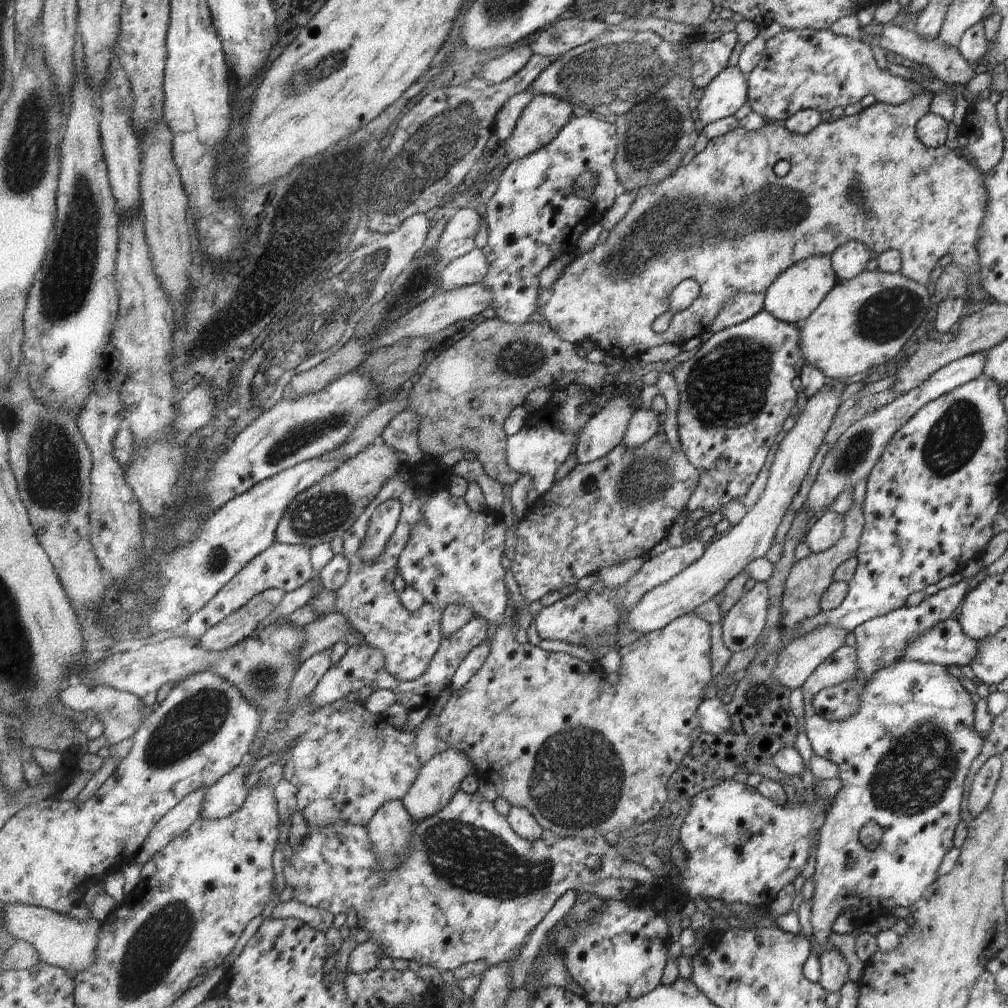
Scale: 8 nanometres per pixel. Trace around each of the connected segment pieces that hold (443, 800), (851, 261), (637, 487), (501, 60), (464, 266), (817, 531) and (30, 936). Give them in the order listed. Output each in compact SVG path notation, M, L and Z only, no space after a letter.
M449 745L445 751L437 754L431 762L422 766L418 780L400 801L403 802L415 822L426 821L427 818L433 818L441 810L445 810L447 805L451 804L455 794L460 791L461 780L473 773L473 762L459 748Z
M845 242L833 250L828 257L837 280L849 280L865 271L869 250L861 242Z
M662 428L659 434L635 450L621 444L605 458L589 464L577 463L549 492L539 497L515 530L516 547L510 570L520 594L529 602L537 602L545 594L577 584L589 574L597 575L605 567L653 555L655 546L667 538L675 519L701 484L698 467L683 450L675 450Z
M529 45L511 48L506 54L482 64L478 76L483 80L487 80L487 82L491 82L491 84L505 82L513 78L513 75L517 72L521 72L529 64L532 56L533 50Z
M476 248L469 254L450 262L439 274L441 290L457 290L463 286L482 283L489 274L489 262L483 249Z
M828 508L816 515L804 534L804 542L810 553L819 553L831 548L843 532L843 519L839 513Z
M11 903L5 905L5 914L5 929L9 930L17 941L25 940L33 944L43 962L65 969L68 973L75 972L77 975L91 969L95 964L95 954L101 942L99 934L102 933L102 923L97 919L75 920L48 908Z

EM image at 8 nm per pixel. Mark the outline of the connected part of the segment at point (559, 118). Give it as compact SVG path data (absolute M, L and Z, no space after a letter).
M551 94L535 96L519 118L511 138L507 141L507 154L511 162L530 157L553 142L559 136L559 133L566 128L567 124L573 120L573 109L574 107L570 103L557 98L557 96Z

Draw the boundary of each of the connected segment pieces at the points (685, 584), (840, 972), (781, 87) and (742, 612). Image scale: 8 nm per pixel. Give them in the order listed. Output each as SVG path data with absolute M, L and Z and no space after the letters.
M845 377L827 379L830 384L823 384L815 394L811 395L811 398L807 398L803 410L796 416L795 424L778 442L778 448L769 466L766 484L760 498L753 504L753 507L747 509L739 523L732 526L729 532L715 536L705 548L703 556L694 565L683 570L671 582L665 582L657 586L655 590L651 590L643 598L643 602L635 606L635 610L628 612L628 626L631 626L635 633L646 635L655 632L670 625L677 618L693 613L704 602L716 599L716 595L725 584L746 568L750 562L759 557L773 555L775 528L789 508L791 498L795 496L817 448L821 446L821 441L831 426L833 415L839 408L841 392L846 386L843 384L845 379Z
M832 946L821 947L818 954L820 977L818 983L826 993L837 992L849 979L848 965L839 950Z
M782 28L779 34L765 41L761 60L745 78L751 111L765 120L785 120L803 109L820 113L837 106L845 108L868 94L877 102L899 106L915 94L927 92L918 83L880 70L871 48L863 41L832 34L828 29Z
M757 582L731 606L721 622L723 645L731 654L752 646L767 616L767 588Z

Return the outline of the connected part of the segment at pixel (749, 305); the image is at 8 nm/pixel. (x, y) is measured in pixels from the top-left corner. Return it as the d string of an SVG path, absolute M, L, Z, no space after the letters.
M749 292L735 294L719 310L708 331L719 332L754 317L759 311L763 310L764 302L765 296L763 294L755 292L751 292L751 294Z

